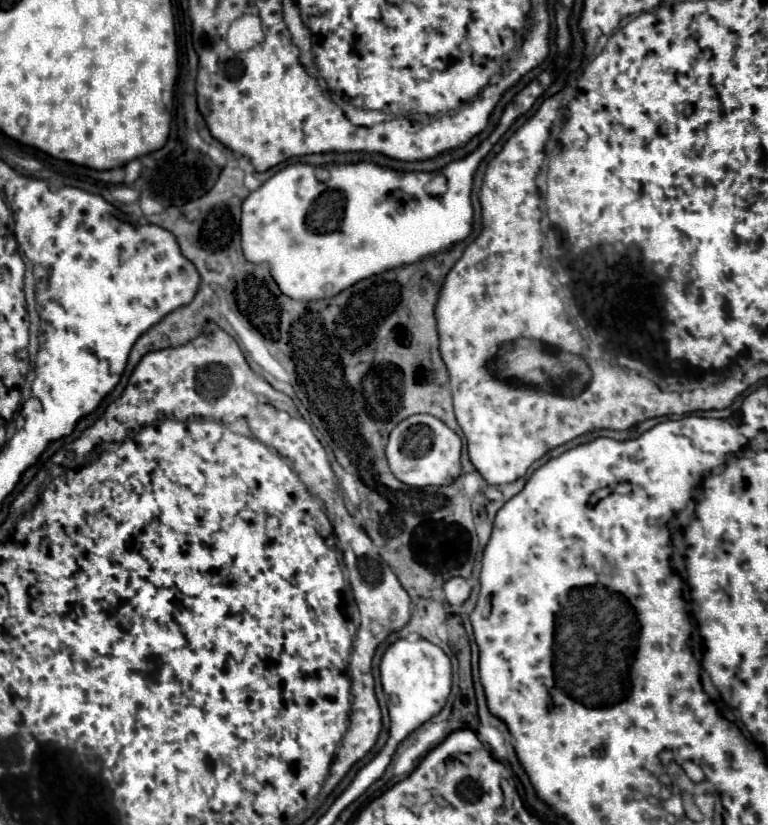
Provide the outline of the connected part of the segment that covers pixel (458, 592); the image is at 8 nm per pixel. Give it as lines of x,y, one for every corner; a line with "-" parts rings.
452,577
444,585
444,593
446,593
446,601
450,605
462,605
468,599
468,595
470,595
470,585
462,577

